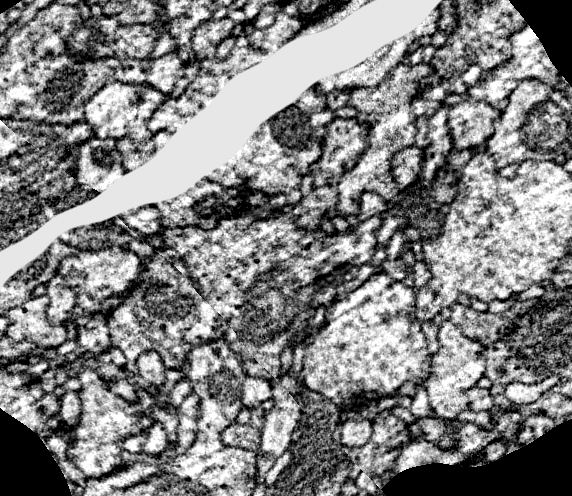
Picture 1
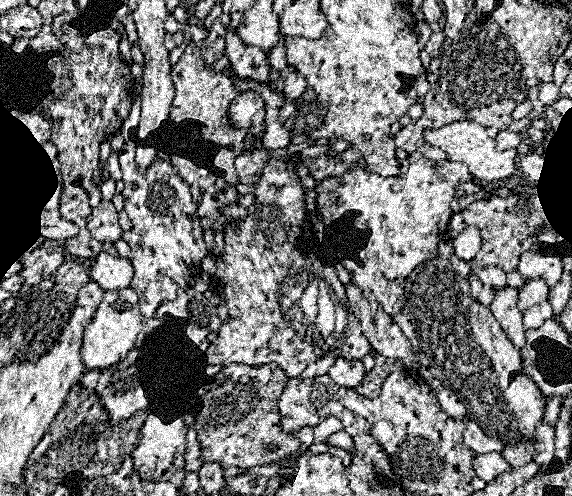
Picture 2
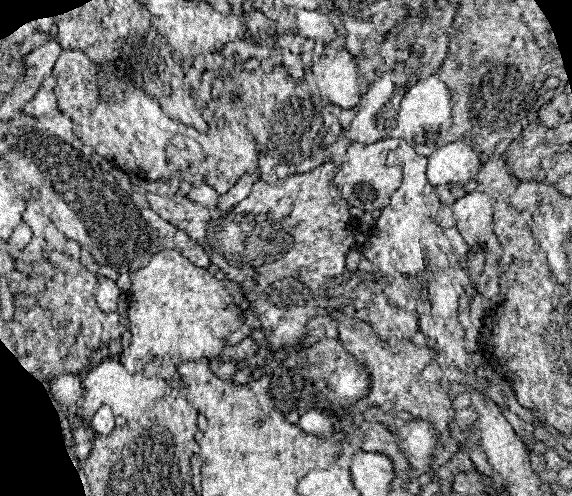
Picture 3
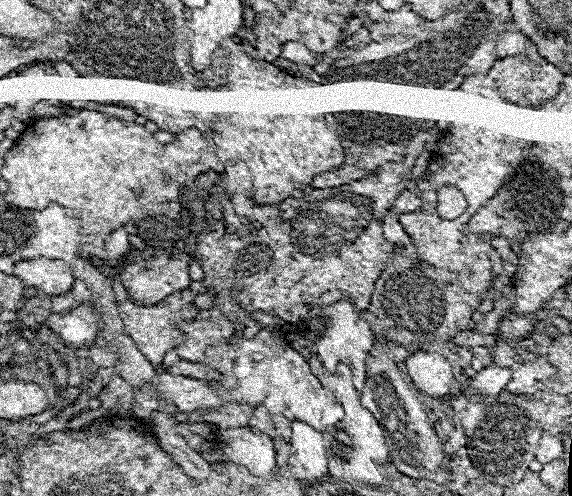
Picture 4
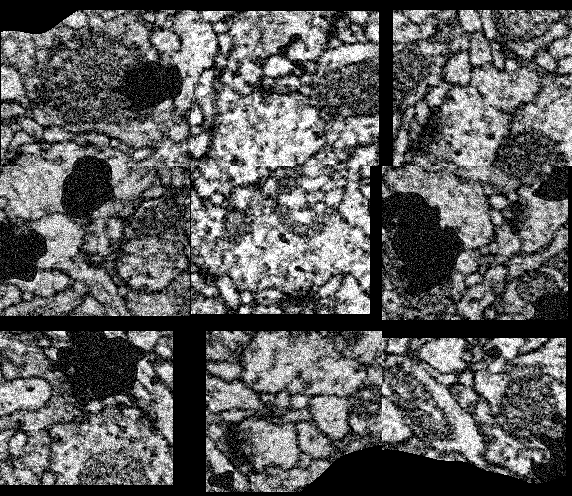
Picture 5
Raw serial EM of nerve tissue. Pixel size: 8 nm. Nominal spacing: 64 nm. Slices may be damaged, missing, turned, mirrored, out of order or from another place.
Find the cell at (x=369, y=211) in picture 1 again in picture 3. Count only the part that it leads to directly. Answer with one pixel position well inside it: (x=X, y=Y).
(x=323, y=325)

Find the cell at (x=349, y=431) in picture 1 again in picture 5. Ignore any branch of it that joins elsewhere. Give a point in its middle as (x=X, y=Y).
(x=276, y=66)

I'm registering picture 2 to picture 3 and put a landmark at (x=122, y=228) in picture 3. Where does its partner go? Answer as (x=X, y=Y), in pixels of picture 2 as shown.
(x=434, y=314)

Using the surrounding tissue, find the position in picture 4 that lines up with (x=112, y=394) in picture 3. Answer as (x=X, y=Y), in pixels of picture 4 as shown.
(x=211, y=15)

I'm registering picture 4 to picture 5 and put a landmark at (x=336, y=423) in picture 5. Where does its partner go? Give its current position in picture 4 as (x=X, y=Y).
(x=314, y=458)

